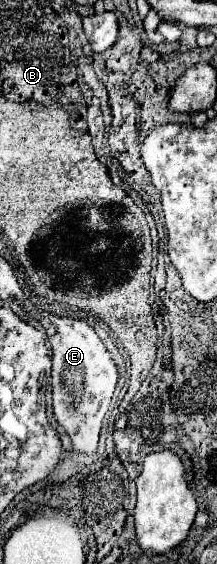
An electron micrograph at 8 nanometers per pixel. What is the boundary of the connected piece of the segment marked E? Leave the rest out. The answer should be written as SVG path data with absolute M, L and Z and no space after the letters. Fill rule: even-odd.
M48 314L44 318L44 328L54 350L52 356L54 416L70 434L74 450L84 454L94 454L98 448L102 420L118 382L118 368L102 340L96 338L96 332L88 322ZM86 378L88 378L88 390L86 390Z

